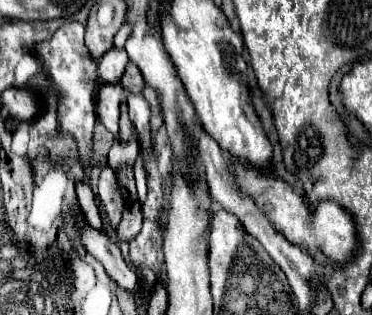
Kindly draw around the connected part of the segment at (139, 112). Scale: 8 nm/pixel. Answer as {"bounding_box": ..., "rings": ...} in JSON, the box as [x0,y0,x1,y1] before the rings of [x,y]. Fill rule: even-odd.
{"bounding_box":[127,95,151,149],"rings":[[[127,95],[127,105],[129,105],[129,119],[135,125],[135,129],[141,135],[141,145],[145,149],[151,147],[151,127],[149,127],[149,105],[141,95]]]}

